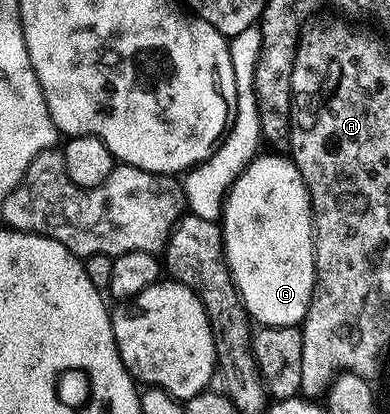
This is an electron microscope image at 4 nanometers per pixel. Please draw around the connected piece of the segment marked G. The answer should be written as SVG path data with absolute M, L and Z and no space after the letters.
M255 156L226 193L220 215L224 263L230 279L247 317L262 326L301 325L314 296L310 191L293 160L282 156Z

